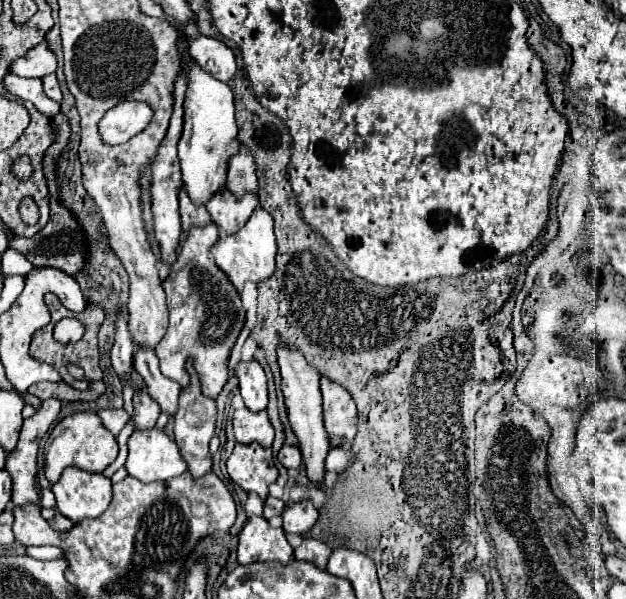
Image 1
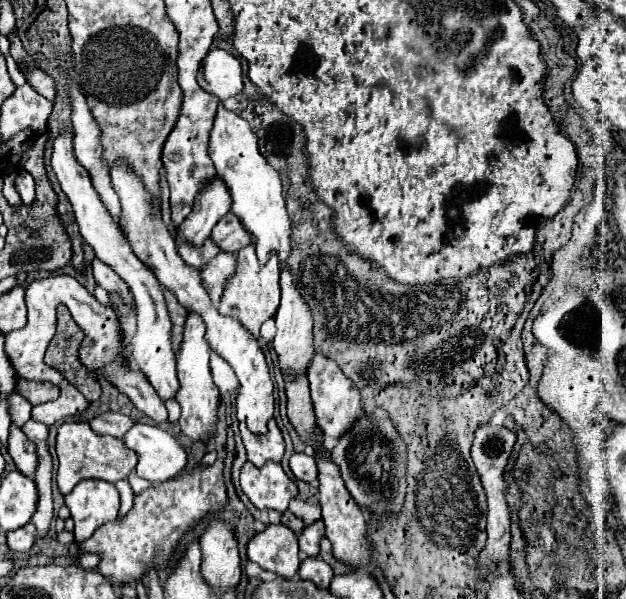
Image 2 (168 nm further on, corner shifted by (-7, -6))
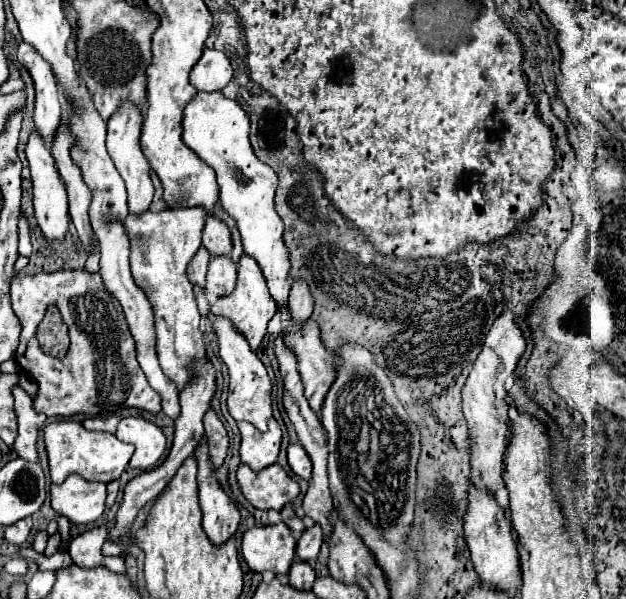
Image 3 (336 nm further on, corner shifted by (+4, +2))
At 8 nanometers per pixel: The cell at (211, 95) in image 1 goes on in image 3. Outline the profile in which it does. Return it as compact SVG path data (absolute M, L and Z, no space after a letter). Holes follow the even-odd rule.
M167 208L163 212L143 212L139 216L129 214L123 226L131 244L131 274L135 284L145 292L153 306L157 326L157 354L163 372L175 380L183 390L193 372L189 364L205 358L203 332L199 330L201 314L193 294L193 286L187 280L185 268L201 246L201 232L205 226L203 208Z

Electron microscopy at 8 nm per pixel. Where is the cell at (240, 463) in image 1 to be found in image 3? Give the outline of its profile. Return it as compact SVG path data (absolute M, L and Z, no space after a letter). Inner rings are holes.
M241 464L237 482L243 496L259 510L281 510L299 496L299 484L279 466L267 466L263 472L253 472Z

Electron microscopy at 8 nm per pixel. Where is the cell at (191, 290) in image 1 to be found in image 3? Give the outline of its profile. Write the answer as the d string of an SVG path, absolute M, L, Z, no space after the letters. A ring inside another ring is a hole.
M215 256L209 260L207 270L207 284L205 288L215 296L225 296L233 292L237 282L237 266L229 256Z

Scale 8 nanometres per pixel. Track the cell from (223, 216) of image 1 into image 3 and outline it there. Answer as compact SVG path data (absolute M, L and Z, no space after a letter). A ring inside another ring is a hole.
M209 218L203 228L203 246L211 256L229 256L233 248L229 228L221 220Z

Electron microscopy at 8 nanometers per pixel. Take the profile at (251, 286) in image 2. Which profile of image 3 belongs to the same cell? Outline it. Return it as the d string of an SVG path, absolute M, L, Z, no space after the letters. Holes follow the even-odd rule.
M245 254L241 256L239 276L237 276L237 288L233 290L233 294L219 298L211 306L211 312L215 316L225 316L227 320L231 320L231 324L237 326L237 330L247 338L247 342L253 348L253 352L259 350L259 346L263 342L263 336L267 334L267 324L273 318L273 314L277 312L277 304L271 300L267 284L265 284L265 278L261 274L261 268L257 266L257 262L253 258L249 258Z

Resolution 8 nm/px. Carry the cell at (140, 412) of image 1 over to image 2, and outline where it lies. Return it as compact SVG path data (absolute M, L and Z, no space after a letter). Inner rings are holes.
M50 276L44 280L34 280L28 288L26 288L26 306L28 306L28 324L16 332L8 332L6 336L6 344L4 344L4 352L10 358L10 364L16 372L16 378L22 380L34 380L34 382L52 382L60 388L60 398L48 402L48 404L40 404L31 407L31 404L22 397L22 394L14 392L12 396L8 396L8 414L12 424L22 427L30 418L42 422L48 426L53 422L58 422L66 416L74 416L80 414L88 408L88 400L78 392L76 386L72 386L68 380L64 380L64 376L56 370L44 364L44 352L55 335L57 323L57 306L58 304L66 304L74 322L84 330L86 338L84 344L80 348L80 360L84 362L84 366L96 370L104 370L104 374L108 376L108 380L130 398L130 402L144 412L148 418L152 418L156 424L166 422L168 420L168 412L164 402L160 400L160 396L154 392L154 388L150 386L150 382L146 380L146 376L142 372L132 372L126 364L126 360L120 356L120 324L116 314L102 306L76 278L72 276Z

